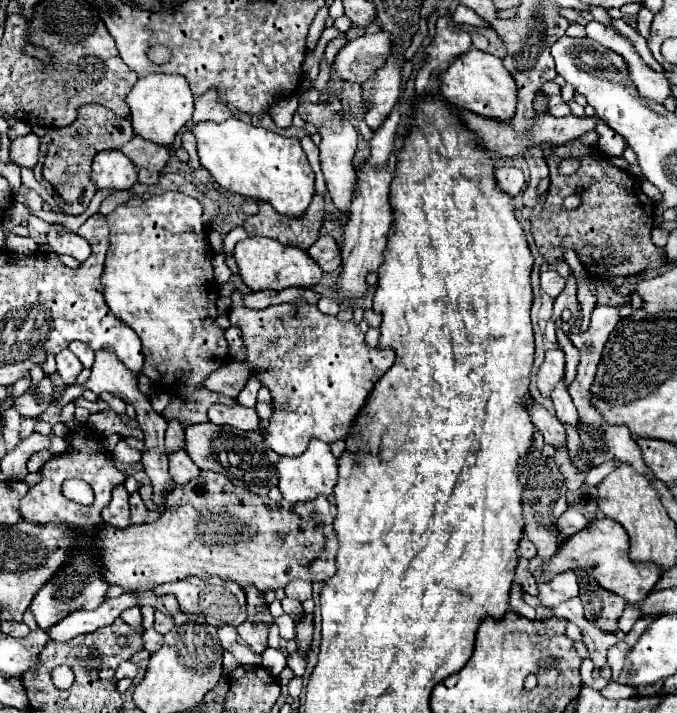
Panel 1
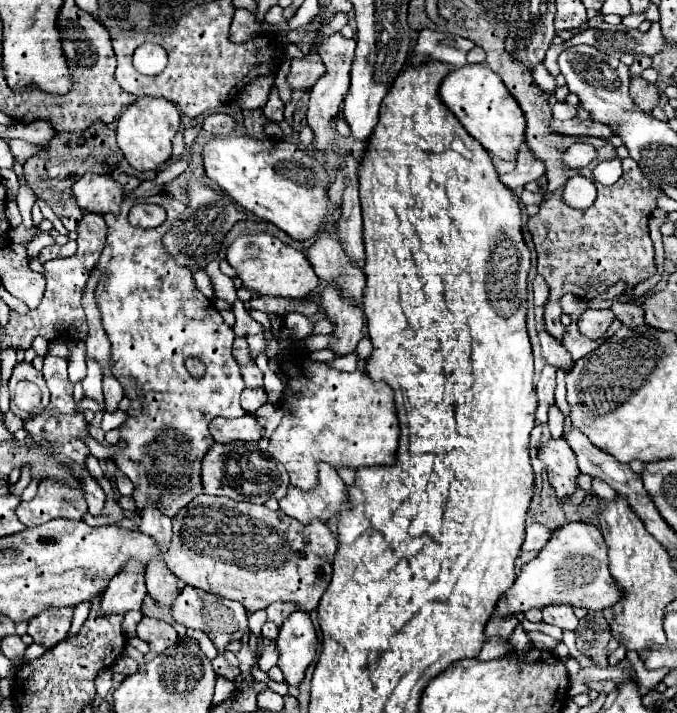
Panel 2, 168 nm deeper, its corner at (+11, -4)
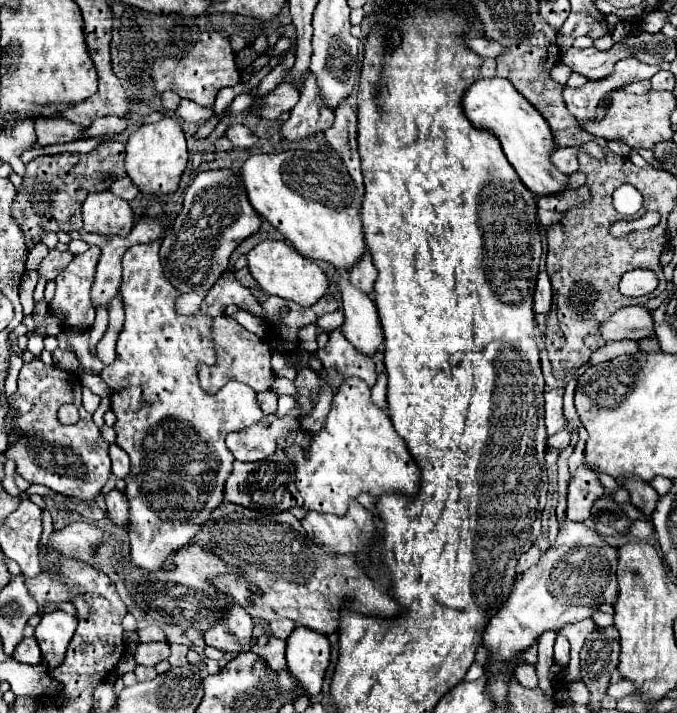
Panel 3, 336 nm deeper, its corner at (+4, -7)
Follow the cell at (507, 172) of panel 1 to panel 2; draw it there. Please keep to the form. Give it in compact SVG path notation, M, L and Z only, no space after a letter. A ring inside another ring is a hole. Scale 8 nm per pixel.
M525 148L525 150L519 154L519 160L517 160L515 170L509 172L509 174L499 174L499 180L501 180L507 188L515 190L515 188L523 188L527 182L537 180L537 178L543 176L543 174L545 174L543 162L539 162L539 160Z

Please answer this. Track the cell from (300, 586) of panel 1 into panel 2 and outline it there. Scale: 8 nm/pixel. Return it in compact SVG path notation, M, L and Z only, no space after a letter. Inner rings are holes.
M273 602L273 606L267 608L267 616L269 620L273 620L277 626L281 626L281 622L291 614L295 612L297 606L293 606L291 602Z

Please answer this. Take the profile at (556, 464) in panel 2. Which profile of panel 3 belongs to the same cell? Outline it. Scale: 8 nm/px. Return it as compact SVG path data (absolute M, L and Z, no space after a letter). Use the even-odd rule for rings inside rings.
M584 465L574 473L568 485L568 509L566 517L570 521L586 521L592 515L592 505L604 495L604 487L598 477Z

